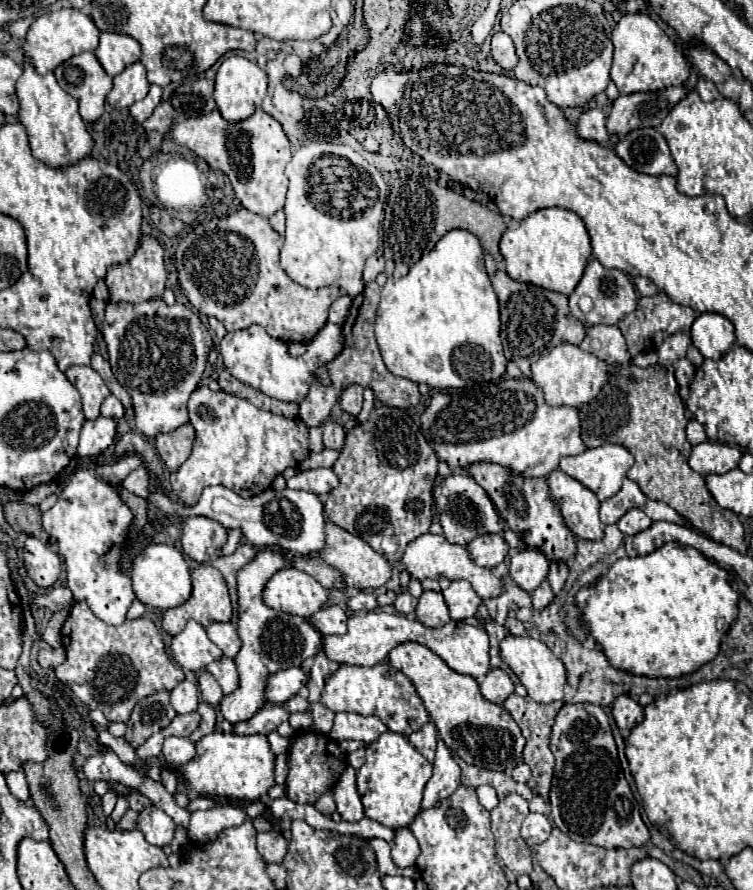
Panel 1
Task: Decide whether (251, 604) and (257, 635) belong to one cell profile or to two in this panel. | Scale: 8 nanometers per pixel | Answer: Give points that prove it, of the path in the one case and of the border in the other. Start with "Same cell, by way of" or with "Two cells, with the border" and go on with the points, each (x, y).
Same cell, by way of (260, 620)

